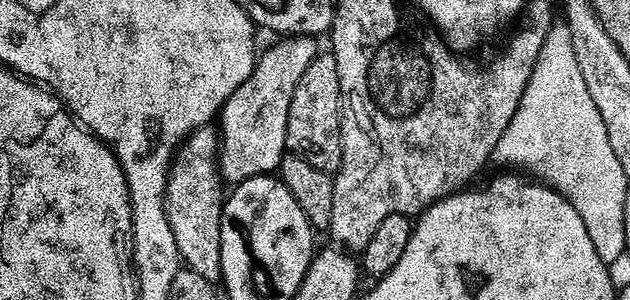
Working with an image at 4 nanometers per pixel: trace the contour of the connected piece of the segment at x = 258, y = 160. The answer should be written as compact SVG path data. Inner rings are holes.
M274 50L261 55L258 65L254 68L254 74L232 96L230 103L220 115L220 137L222 149L220 151L220 165L222 176L227 183L237 184L246 182L249 178L270 176L281 167L283 158L287 157L286 137L288 136L288 112L292 108L292 96L296 96L296 88L306 72L306 66L290 66L286 58L278 58Z

